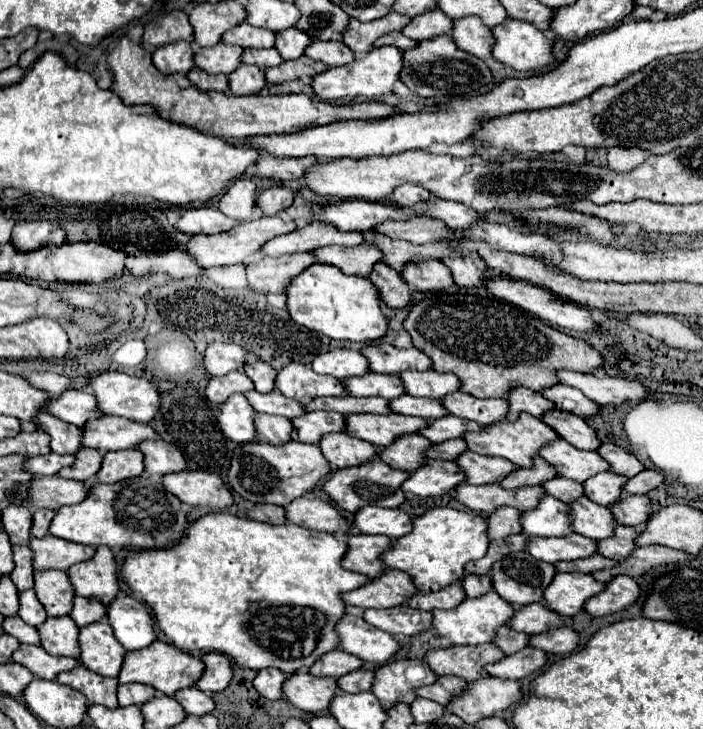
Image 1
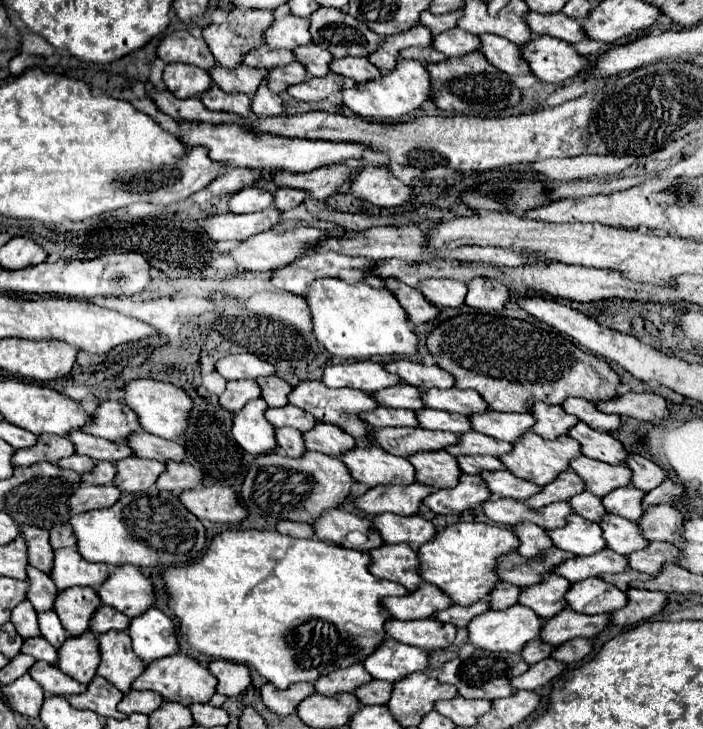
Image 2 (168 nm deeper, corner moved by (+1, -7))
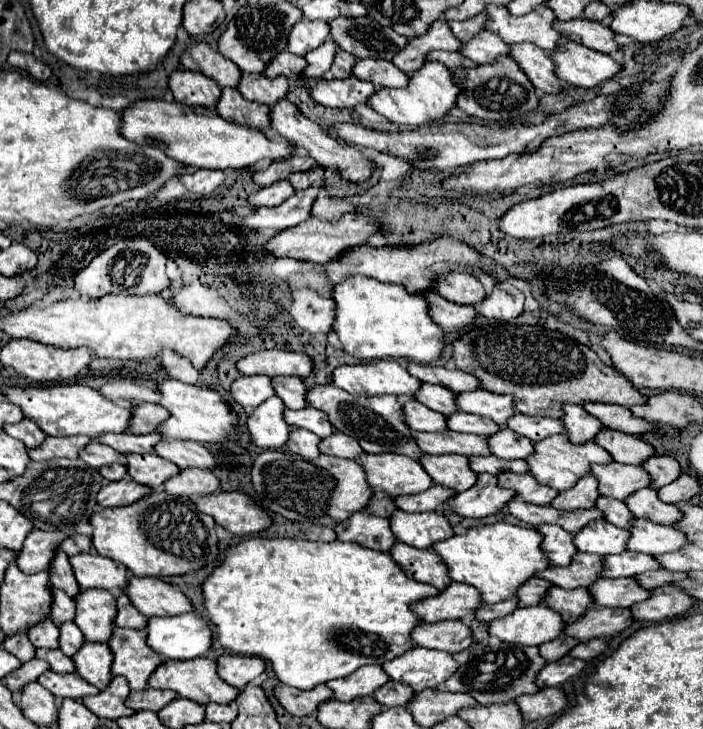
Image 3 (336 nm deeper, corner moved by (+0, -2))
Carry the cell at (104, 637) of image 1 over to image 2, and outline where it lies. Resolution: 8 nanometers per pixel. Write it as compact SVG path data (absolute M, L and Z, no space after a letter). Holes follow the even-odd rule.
M124 630L104 632L98 636L98 648L98 674L120 692L128 692L132 680L136 680L144 670L144 662L130 648L130 636Z

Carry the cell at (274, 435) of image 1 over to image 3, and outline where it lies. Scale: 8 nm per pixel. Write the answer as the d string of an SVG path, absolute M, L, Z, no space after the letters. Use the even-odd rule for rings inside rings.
M293 429L293 431L291 431L291 439L287 441L287 447L289 447L293 453L301 455L303 459L313 461L313 459L317 459L317 457L321 455L321 451L319 451L319 447L317 447L319 441L321 441L321 437L317 437L315 433L311 433L311 431L307 431L307 429Z

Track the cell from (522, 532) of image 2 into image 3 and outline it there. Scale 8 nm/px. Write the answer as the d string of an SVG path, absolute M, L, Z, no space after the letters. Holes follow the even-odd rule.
M541 525L537 527L537 531L545 537L543 541L543 549L547 551L547 557L551 559L553 565L561 565L567 567L573 559L575 553L579 553L579 549L573 543L573 533L565 531L559 525Z

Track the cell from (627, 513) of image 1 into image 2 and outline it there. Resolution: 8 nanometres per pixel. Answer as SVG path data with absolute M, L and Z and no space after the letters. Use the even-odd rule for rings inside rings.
M656 504L644 508L644 514L636 524L640 526L640 532L646 536L646 540L678 542L678 528L682 526L682 520L682 514L670 504Z

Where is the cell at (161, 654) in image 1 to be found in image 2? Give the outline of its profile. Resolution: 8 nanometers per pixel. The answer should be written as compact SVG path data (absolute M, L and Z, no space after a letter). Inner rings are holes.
M174 654L160 660L152 660L146 664L144 672L132 682L134 690L154 690L164 700L178 702L178 704L194 704L194 702L208 702L210 696L216 692L216 678L210 674L208 668L200 666L194 658L186 654Z

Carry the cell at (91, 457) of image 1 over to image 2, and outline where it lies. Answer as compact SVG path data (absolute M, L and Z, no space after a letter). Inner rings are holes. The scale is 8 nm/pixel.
M98 462L90 472L82 474L82 484L108 484L114 478L112 462Z

